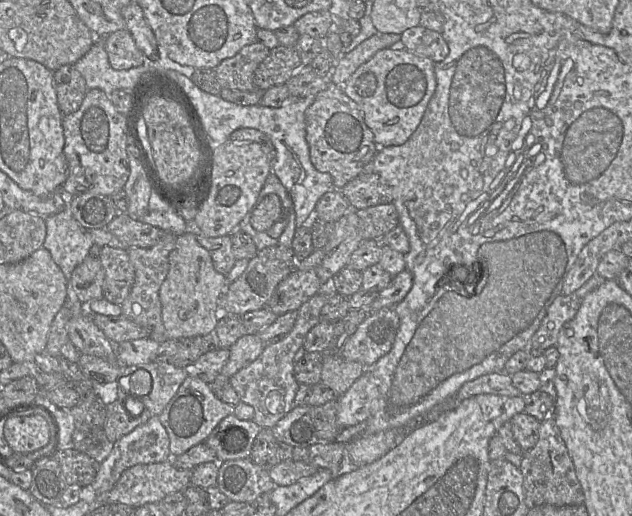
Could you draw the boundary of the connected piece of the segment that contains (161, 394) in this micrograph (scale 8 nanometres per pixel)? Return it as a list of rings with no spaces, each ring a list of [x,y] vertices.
[[[150,362],[122,367],[119,377],[127,379],[132,372],[137,370],[146,370],[151,375],[151,390],[140,399],[145,409],[149,410],[153,416],[159,416],[177,393],[187,378],[187,374],[183,368],[176,367],[169,362]]]

